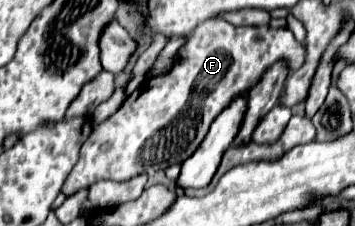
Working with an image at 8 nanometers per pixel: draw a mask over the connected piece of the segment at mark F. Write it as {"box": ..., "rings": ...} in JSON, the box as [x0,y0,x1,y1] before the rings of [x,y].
{"box":[62,19,306,197],"rings":[[[206,19],[206,23],[200,23],[200,25],[196,27],[196,31],[188,37],[188,41],[186,41],[186,45],[182,47],[180,53],[182,53],[182,61],[180,61],[180,63],[176,63],[176,65],[174,65],[168,73],[164,73],[164,75],[156,75],[156,77],[146,79],[146,81],[140,85],[138,91],[134,91],[132,95],[126,97],[126,101],[122,103],[122,107],[120,107],[114,115],[110,115],[106,121],[102,121],[100,125],[96,125],[96,127],[92,129],[92,135],[88,137],[88,141],[86,141],[86,143],[82,145],[82,149],[80,149],[80,161],[78,161],[78,165],[72,169],[70,177],[66,179],[66,183],[64,183],[64,187],[62,187],[62,193],[64,193],[66,197],[72,197],[72,195],[74,195],[76,191],[80,191],[80,189],[88,189],[90,185],[94,185],[96,181],[102,181],[102,179],[108,179],[108,181],[128,181],[128,179],[132,179],[132,177],[136,177],[136,175],[148,173],[150,169],[154,169],[154,171],[164,171],[164,169],[168,169],[170,165],[182,163],[182,161],[188,159],[188,157],[196,151],[196,147],[202,143],[204,135],[208,133],[210,123],[222,113],[222,109],[224,109],[234,97],[238,97],[242,91],[248,91],[248,89],[252,87],[252,83],[258,81],[260,75],[262,75],[272,63],[284,59],[284,61],[290,65],[290,71],[296,71],[296,69],[304,63],[304,57],[306,57],[304,45],[298,43],[298,41],[294,39],[294,35],[292,35],[290,29],[272,29],[272,27],[268,27],[268,25],[262,25],[262,27],[234,27],[234,25],[230,25],[230,23],[224,25],[222,19]]]}

